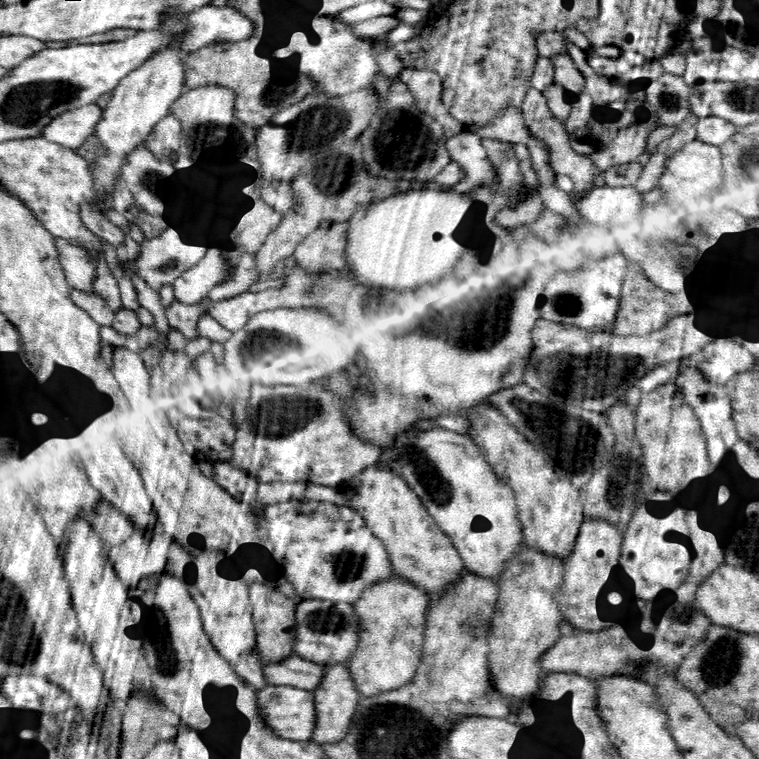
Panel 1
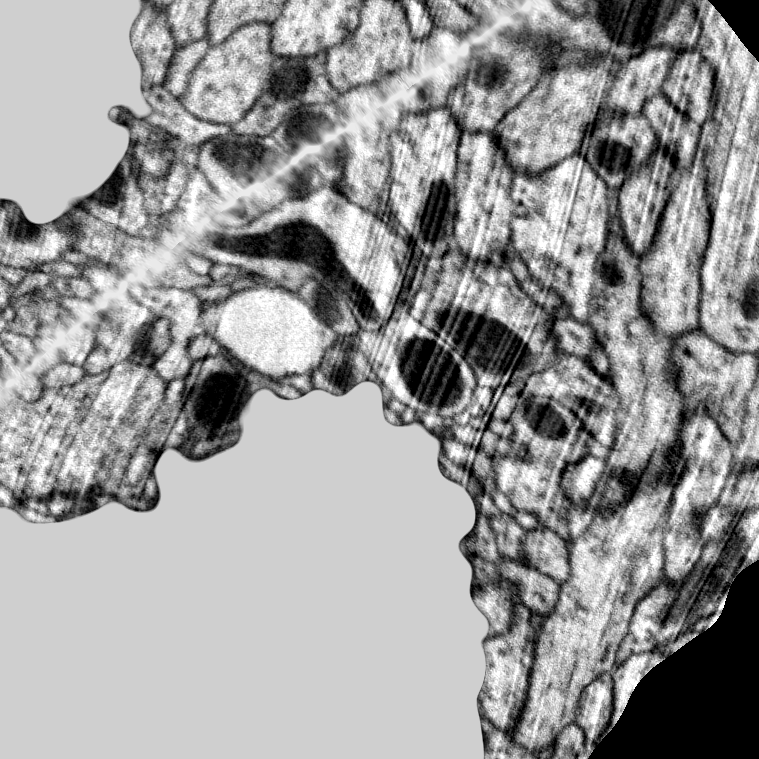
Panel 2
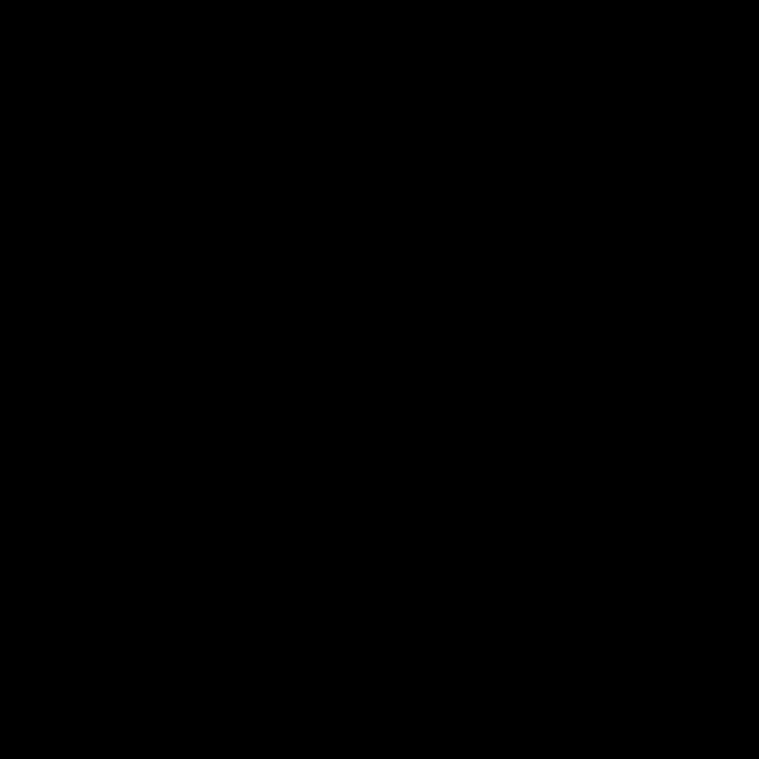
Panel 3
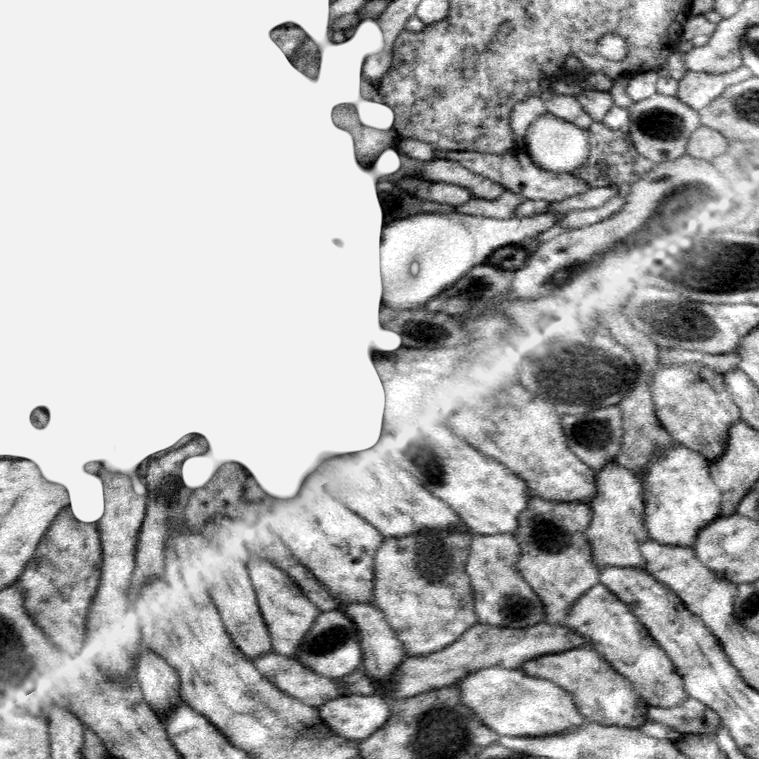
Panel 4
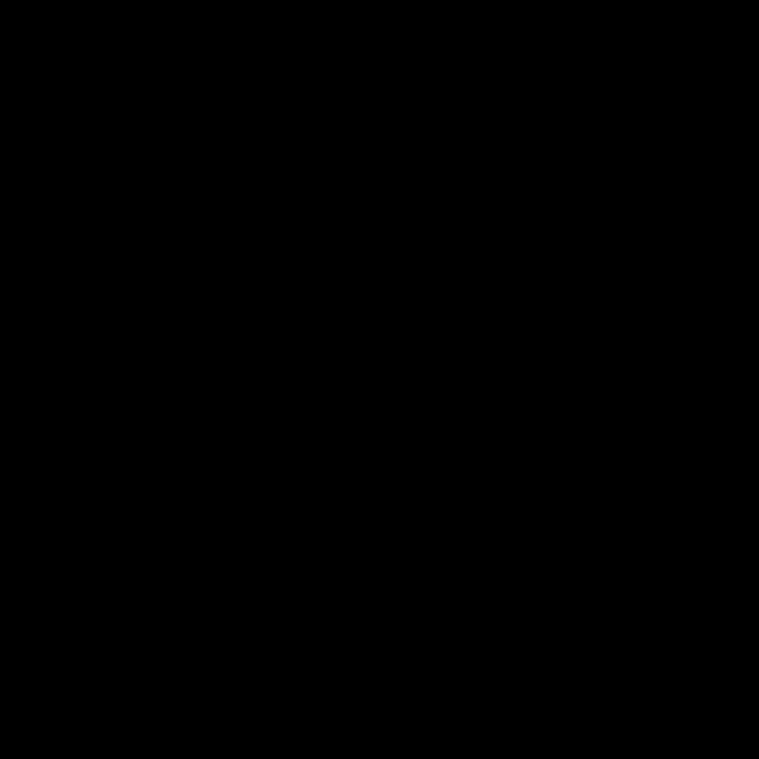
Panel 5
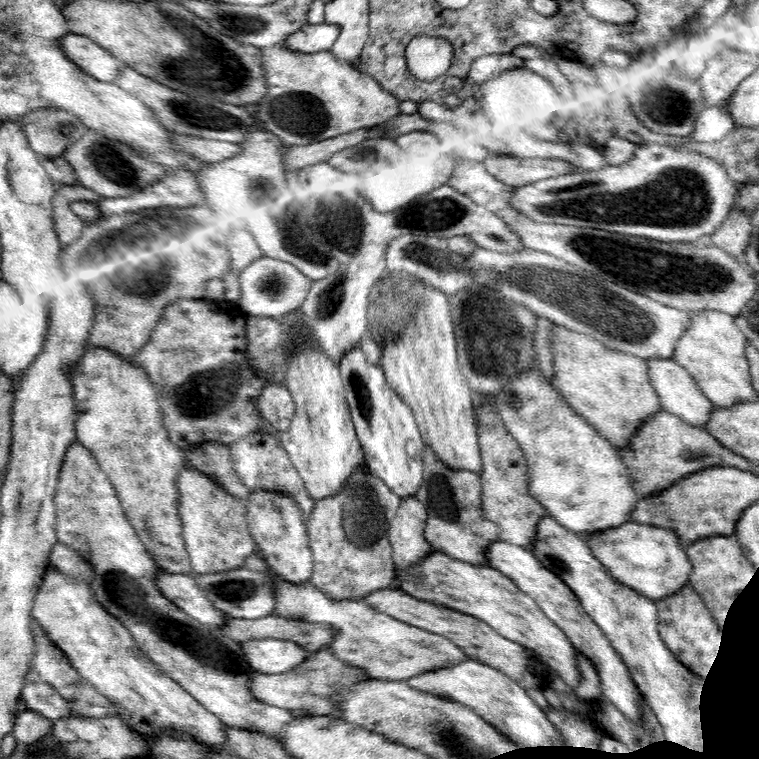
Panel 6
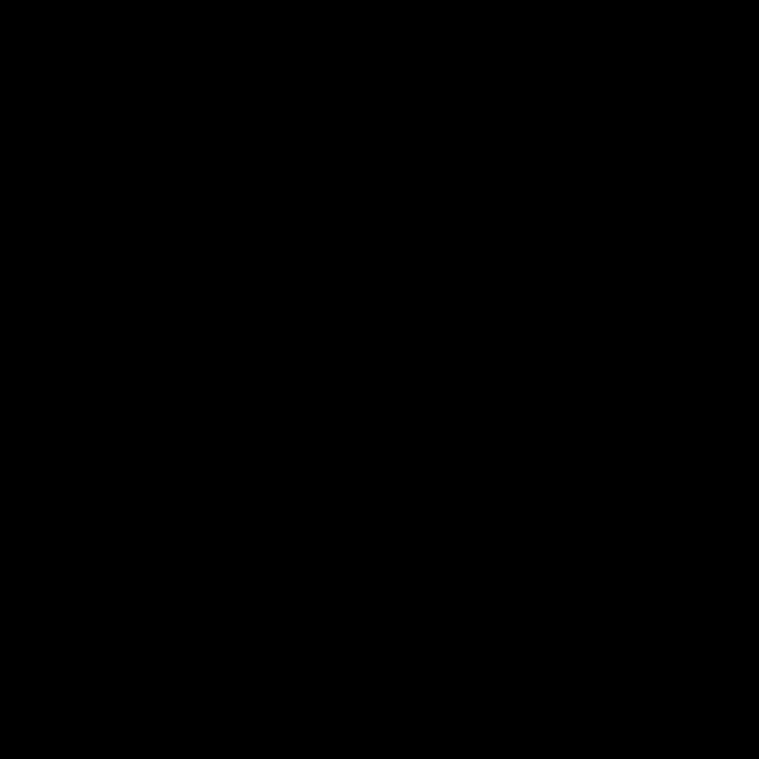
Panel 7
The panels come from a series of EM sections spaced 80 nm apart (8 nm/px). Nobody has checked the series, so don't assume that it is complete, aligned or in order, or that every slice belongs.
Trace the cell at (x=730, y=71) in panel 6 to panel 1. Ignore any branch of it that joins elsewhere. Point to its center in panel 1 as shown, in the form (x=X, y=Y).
(x=708, y=60)

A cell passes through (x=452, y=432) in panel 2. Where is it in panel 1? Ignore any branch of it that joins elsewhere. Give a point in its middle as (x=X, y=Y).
(x=174, y=366)

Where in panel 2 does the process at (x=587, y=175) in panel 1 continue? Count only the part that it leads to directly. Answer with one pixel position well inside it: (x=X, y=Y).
(x=127, y=316)

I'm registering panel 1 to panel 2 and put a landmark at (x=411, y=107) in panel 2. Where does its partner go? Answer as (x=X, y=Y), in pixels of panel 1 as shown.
(x=513, y=534)

